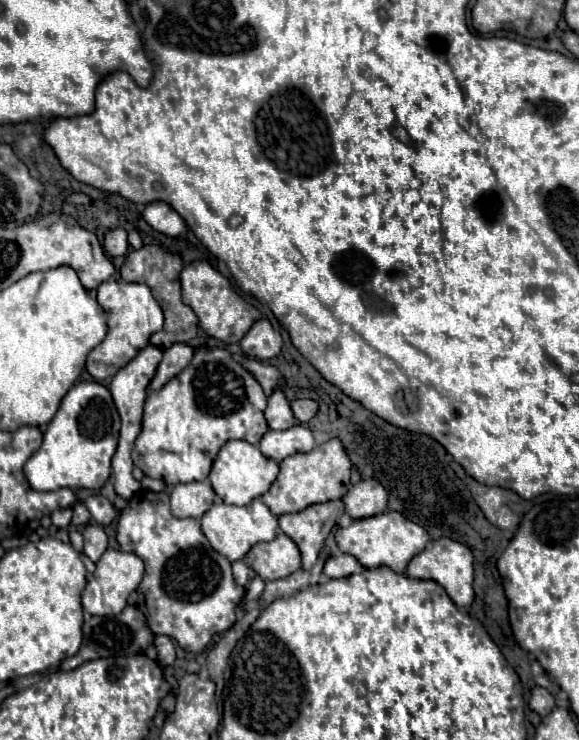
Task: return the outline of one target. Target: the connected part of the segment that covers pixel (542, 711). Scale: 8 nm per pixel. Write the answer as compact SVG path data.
M534 687L530 697L530 709L536 711L540 717L546 717L554 709L554 697L544 687Z

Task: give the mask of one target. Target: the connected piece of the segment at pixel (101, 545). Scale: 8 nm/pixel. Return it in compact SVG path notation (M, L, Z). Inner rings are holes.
M96 523L86 525L82 535L84 535L84 553L96 563L102 557L102 553L106 551L106 547L108 547L108 537L106 537L104 529L100 525L96 525Z

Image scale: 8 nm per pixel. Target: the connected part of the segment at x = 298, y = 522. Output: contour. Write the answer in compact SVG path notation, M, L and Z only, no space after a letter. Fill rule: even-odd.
M340 499L312 505L300 513L284 515L278 519L280 529L298 545L302 555L302 569L312 569L318 559L318 553L326 539L326 521L328 533L334 527L334 519L344 513L344 503Z

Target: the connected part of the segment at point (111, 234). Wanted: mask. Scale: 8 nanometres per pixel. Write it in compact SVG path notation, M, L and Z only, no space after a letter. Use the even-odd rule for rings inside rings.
M122 227L110 229L104 235L104 249L110 257L120 257L128 253L128 239L126 239L126 231Z

